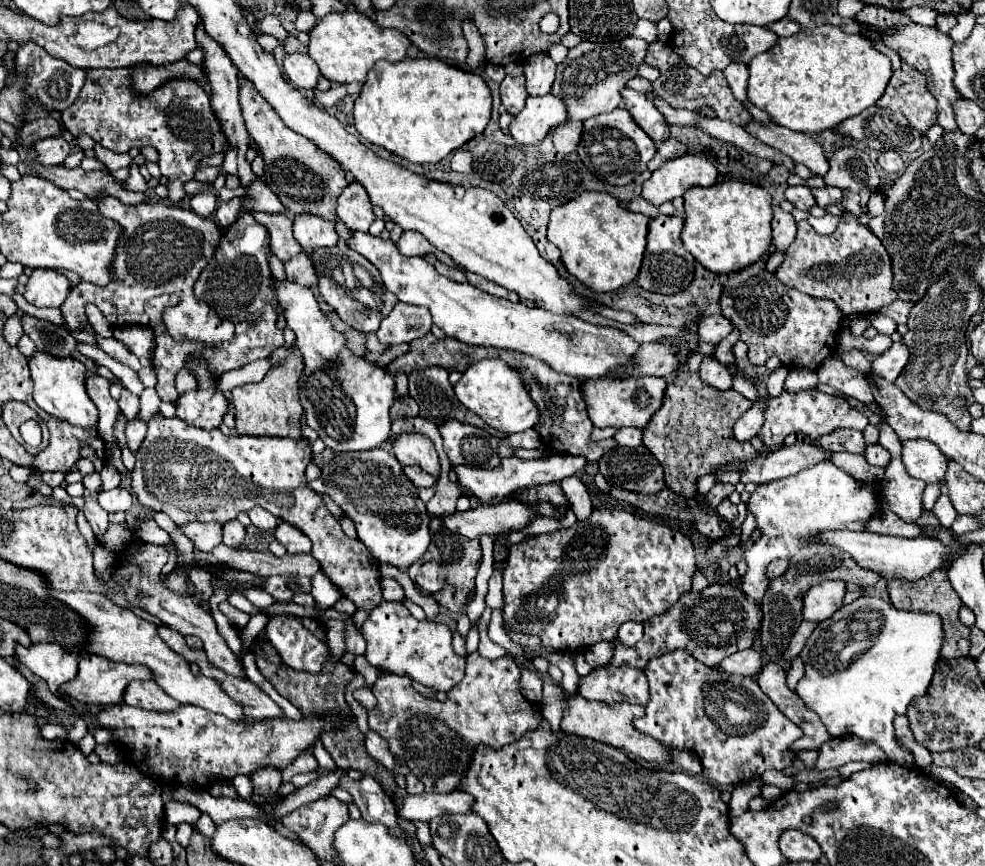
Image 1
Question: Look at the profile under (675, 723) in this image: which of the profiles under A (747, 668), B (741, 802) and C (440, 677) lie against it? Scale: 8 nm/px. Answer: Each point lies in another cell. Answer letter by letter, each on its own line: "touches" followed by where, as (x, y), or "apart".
A: touches (732, 674)
B: touches (747, 782)
C: apart

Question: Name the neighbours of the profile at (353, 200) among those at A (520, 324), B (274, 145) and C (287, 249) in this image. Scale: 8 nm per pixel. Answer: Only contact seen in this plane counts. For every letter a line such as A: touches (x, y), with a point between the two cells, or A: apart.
A: touches (360, 230)
B: touches (336, 206)
C: apart

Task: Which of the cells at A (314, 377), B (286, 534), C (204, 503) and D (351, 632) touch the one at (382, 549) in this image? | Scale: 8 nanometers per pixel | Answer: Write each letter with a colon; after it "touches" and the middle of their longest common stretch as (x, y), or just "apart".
A: touches (360, 451)
B: apart
C: touches (313, 489)
D: apart

